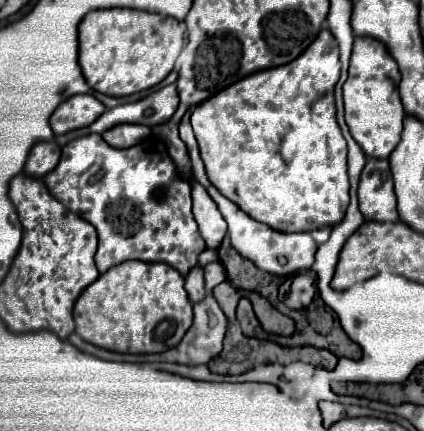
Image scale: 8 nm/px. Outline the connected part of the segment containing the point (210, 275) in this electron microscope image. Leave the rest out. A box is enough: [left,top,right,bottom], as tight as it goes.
[205,262,227,292]

